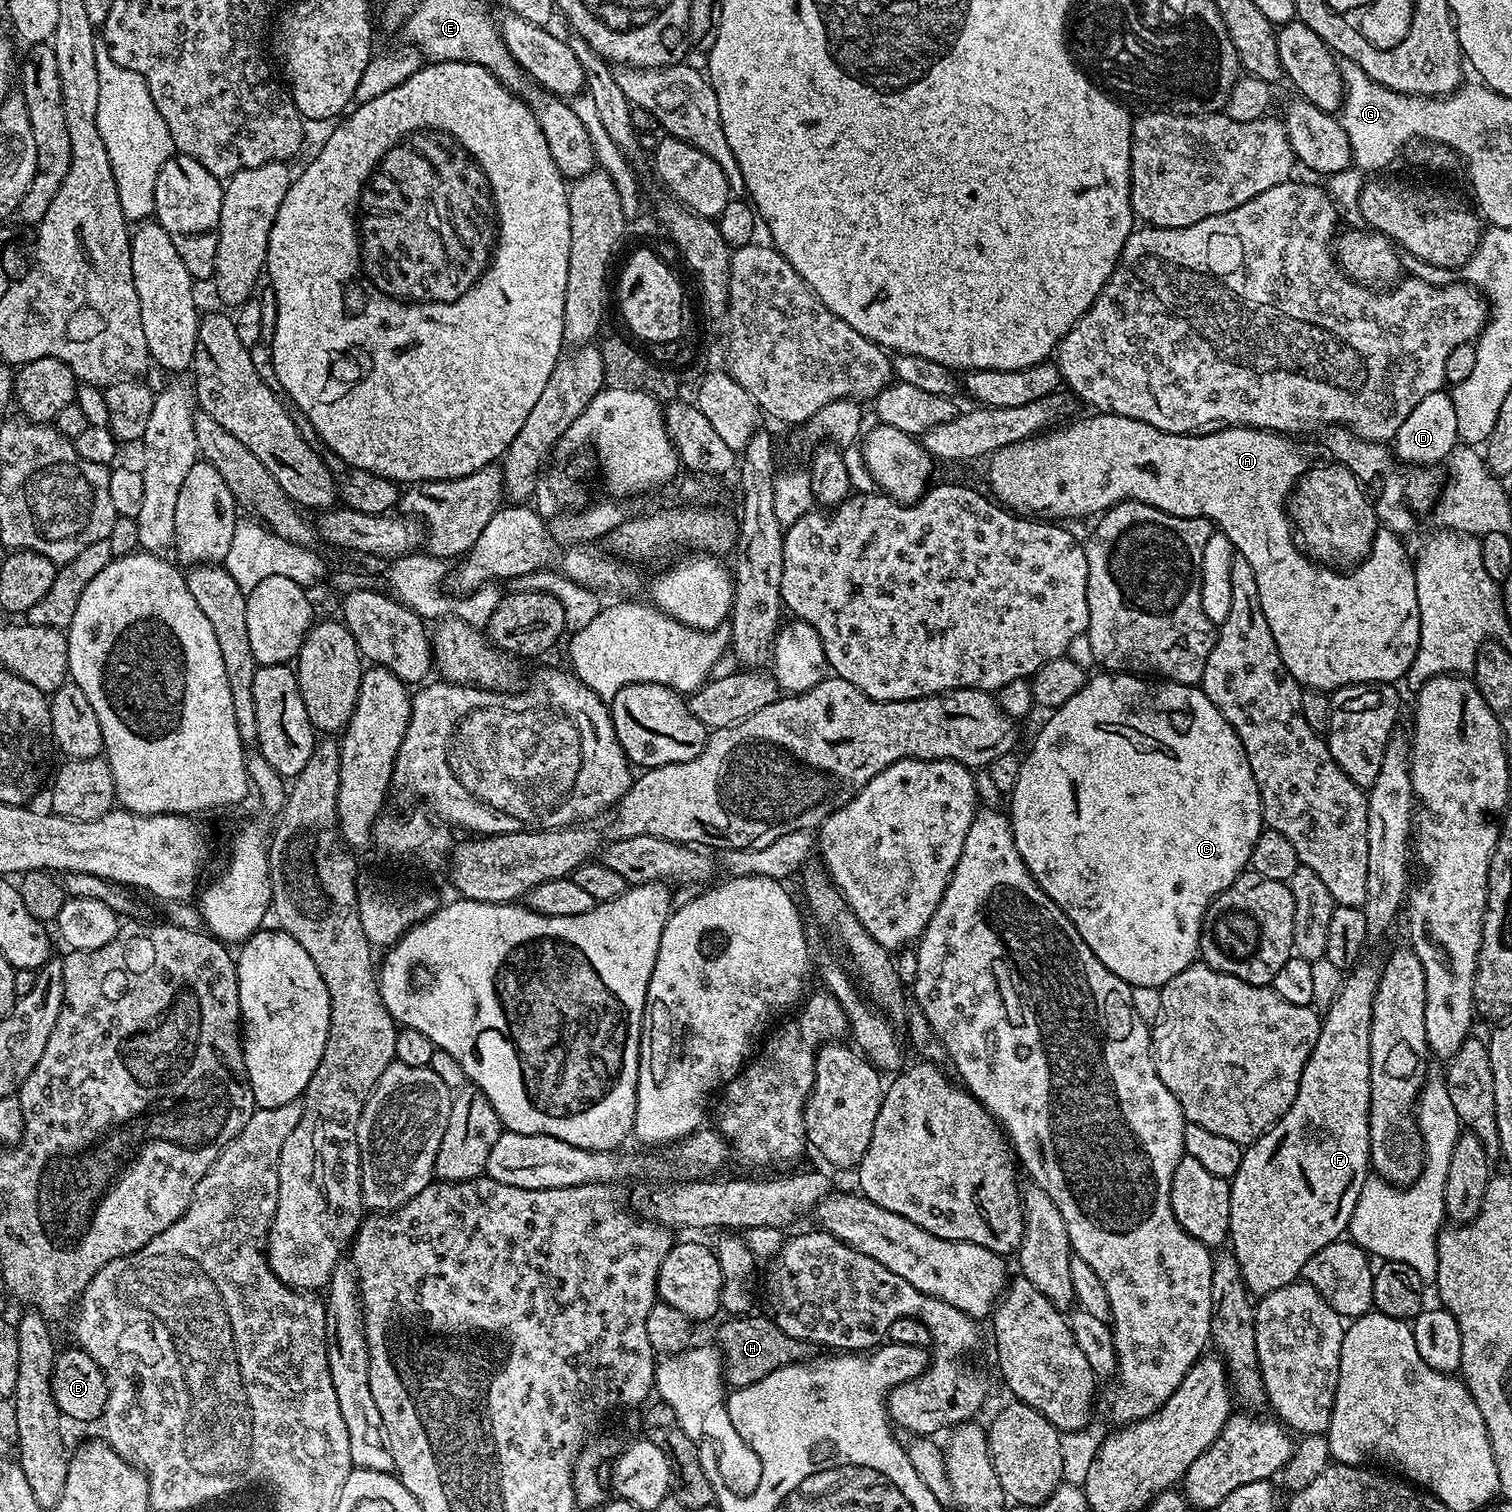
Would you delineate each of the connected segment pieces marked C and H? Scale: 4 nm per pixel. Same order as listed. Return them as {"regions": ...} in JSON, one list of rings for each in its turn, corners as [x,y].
{"regions":[[[[1104,670],[1099,674],[1101,676],[1093,675],[1085,682],[1082,690],[1078,690],[1078,694],[1074,694],[1074,698],[1070,698],[1070,702],[1066,702],[1049,715],[1052,717],[1041,726],[1040,733],[1037,734],[1036,741],[1032,744],[1032,749],[1026,754],[1023,753],[1020,769],[1018,770],[1018,782],[1010,794],[1010,800],[1012,800],[1010,819],[1012,833],[1014,834],[1014,846],[1018,846],[1018,854],[1022,854],[1022,862],[1026,862],[1030,874],[1038,882],[1040,889],[1064,911],[1066,918],[1070,918],[1070,922],[1074,922],[1074,930],[1078,930],[1078,934],[1082,934],[1082,942],[1086,942],[1086,946],[1090,946],[1090,950],[1094,950],[1098,962],[1102,962],[1102,966],[1106,966],[1106,970],[1118,974],[1118,978],[1122,978],[1127,984],[1131,984],[1133,988],[1150,986],[1151,988],[1161,989],[1166,982],[1170,982],[1170,978],[1174,978],[1174,974],[1182,974],[1182,970],[1189,968],[1197,959],[1200,951],[1200,928],[1204,924],[1204,916],[1208,912],[1208,907],[1212,904],[1212,899],[1225,892],[1239,878],[1240,873],[1249,867],[1248,859],[1254,850],[1254,842],[1258,842],[1258,834],[1265,827],[1260,795],[1258,794],[1258,782],[1254,782],[1254,770],[1250,770],[1250,762],[1246,758],[1242,738],[1238,738],[1234,726],[1230,726],[1230,722],[1226,722],[1226,718],[1222,718],[1218,706],[1214,706],[1214,702],[1210,702],[1210,698],[1206,698],[1203,687],[1190,684],[1173,684],[1171,682],[1153,682],[1143,675],[1129,674],[1127,672]]],[[[745,1314],[728,1318],[716,1332],[715,1343],[725,1357],[726,1384],[732,1390],[750,1386],[766,1378],[766,1374],[774,1374],[774,1370],[782,1366],[798,1364],[802,1360],[809,1359],[814,1352],[812,1344],[790,1337],[766,1315],[754,1315]]]]}

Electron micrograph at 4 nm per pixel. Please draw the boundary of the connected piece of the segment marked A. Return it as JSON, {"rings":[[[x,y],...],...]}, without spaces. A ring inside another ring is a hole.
{"rings":[[[1115,412],[1103,414],[1092,414],[1085,420],[1073,419],[1069,428],[1061,432],[1049,431],[1047,434],[1036,434],[1031,438],[1022,441],[1021,444],[1011,444],[1005,448],[999,448],[987,457],[988,484],[992,487],[991,495],[1003,507],[1016,514],[1031,514],[1036,518],[1060,518],[1056,516],[1092,516],[1103,514],[1109,508],[1122,500],[1137,500],[1143,504],[1154,506],[1166,514],[1174,514],[1182,518],[1198,518],[1205,516],[1211,520],[1219,531],[1230,538],[1230,542],[1236,547],[1237,553],[1254,570],[1254,578],[1258,581],[1258,598],[1262,606],[1262,614],[1266,614],[1266,622],[1270,622],[1270,634],[1274,634],[1274,642],[1278,646],[1278,654],[1290,670],[1290,674],[1298,683],[1301,689],[1317,688],[1319,692],[1329,694],[1337,688],[1345,688],[1351,684],[1392,684],[1396,680],[1403,681],[1410,670],[1410,662],[1414,662],[1414,654],[1418,654],[1418,638],[1420,637],[1420,619],[1418,618],[1418,590],[1416,589],[1416,569],[1413,557],[1408,556],[1404,549],[1405,541],[1397,536],[1395,532],[1380,530],[1373,540],[1372,550],[1360,563],[1351,570],[1333,570],[1315,559],[1309,558],[1298,547],[1297,537],[1294,535],[1294,527],[1286,511],[1286,498],[1293,492],[1293,488],[1299,483],[1300,477],[1310,468],[1310,462],[1304,457],[1304,452],[1295,444],[1293,437],[1279,432],[1270,432],[1266,428],[1249,428],[1241,426],[1238,428],[1217,428],[1215,432],[1205,436],[1179,436],[1158,430],[1141,420],[1118,416]]]}

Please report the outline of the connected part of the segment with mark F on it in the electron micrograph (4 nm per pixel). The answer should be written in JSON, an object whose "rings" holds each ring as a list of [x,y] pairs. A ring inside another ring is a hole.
{"rings":[[[1367,962],[1357,964],[1345,975],[1342,990],[1338,990],[1338,998],[1334,998],[1332,1005],[1323,1013],[1318,1042],[1314,1042],[1314,1050],[1302,1070],[1302,1078],[1298,1082],[1298,1094],[1294,1098],[1290,1110],[1286,1110],[1286,1114],[1282,1114],[1282,1118],[1276,1125],[1267,1132],[1263,1132],[1253,1144],[1244,1148],[1242,1162],[1236,1173],[1230,1178],[1232,1185],[1230,1226],[1228,1227],[1228,1240],[1230,1245],[1232,1244],[1230,1252],[1236,1257],[1244,1284],[1253,1297],[1259,1298],[1287,1284],[1297,1283],[1301,1279],[1306,1262],[1310,1262],[1310,1258],[1314,1258],[1314,1254],[1318,1250],[1322,1250],[1322,1246],[1330,1246],[1347,1233],[1348,1223],[1354,1214],[1354,1206],[1358,1206],[1358,1194],[1362,1194],[1362,1186],[1369,1178],[1372,1158],[1370,1154],[1370,1122],[1368,1121],[1370,1114],[1370,1022],[1379,981],[1379,971],[1376,968],[1372,969]]]}

